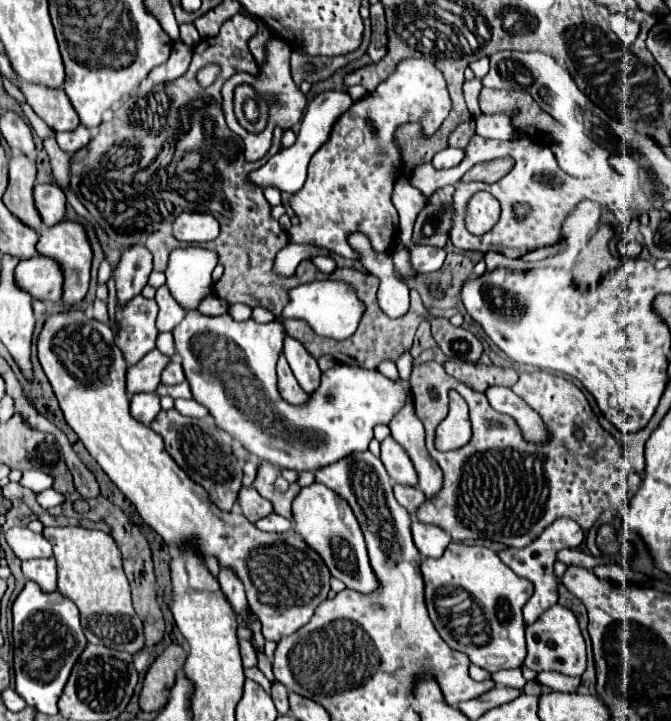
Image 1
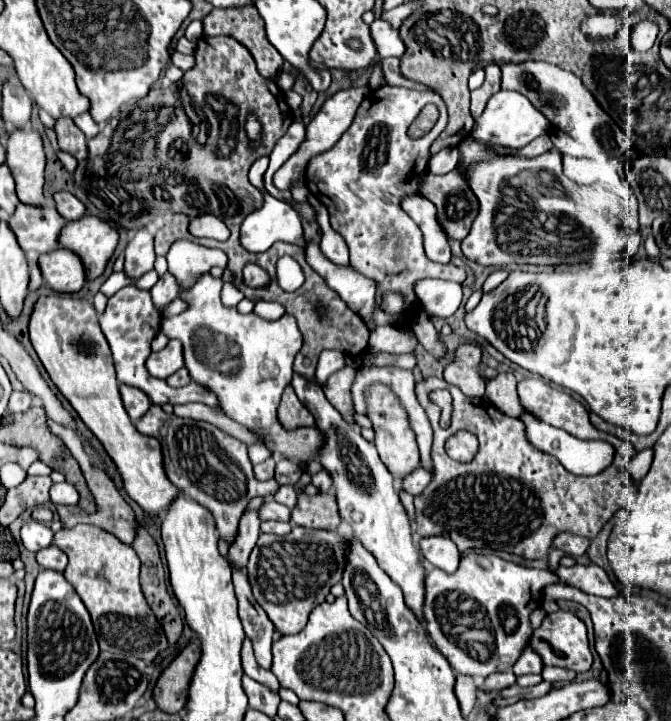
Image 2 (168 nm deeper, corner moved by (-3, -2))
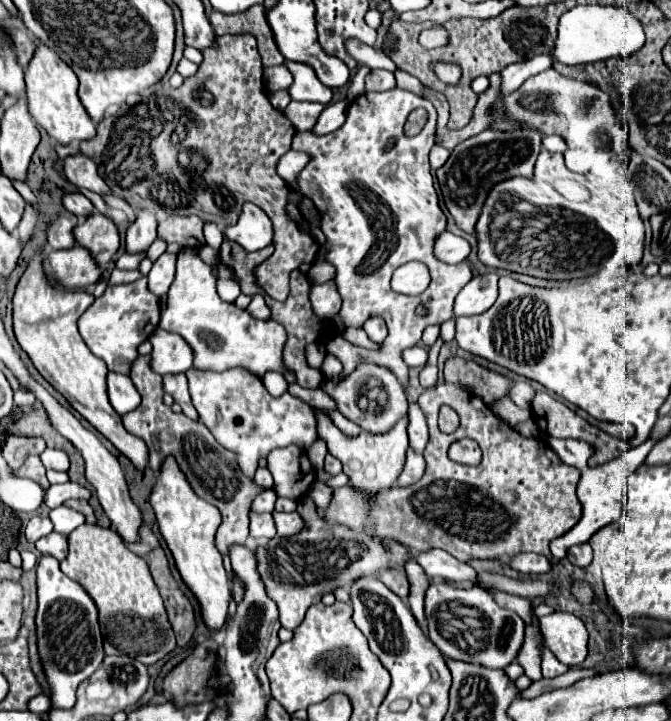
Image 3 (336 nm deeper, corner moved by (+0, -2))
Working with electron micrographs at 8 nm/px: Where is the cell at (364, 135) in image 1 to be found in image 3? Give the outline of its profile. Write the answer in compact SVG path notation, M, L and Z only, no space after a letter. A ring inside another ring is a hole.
M391 88L387 92L365 92L357 96L339 130L325 136L297 132L293 138L295 150L311 154L311 162L299 174L299 190L313 200L321 214L319 228L327 236L327 260L337 268L335 282L343 304L375 304L375 316L381 316L389 330L379 350L355 346L343 336L333 338L325 350L343 364L341 374L331 378L333 384L345 380L359 364L369 362L393 370L401 386L407 388L409 370L401 352L421 340L425 326L443 324L453 316L455 296L473 278L469 264L449 266L433 256L433 238L445 230L445 214L439 208L427 158L435 144L435 128L437 110L427 98ZM419 106L429 112L429 120L421 134L407 138L403 134L405 120ZM389 140L395 140L395 144L385 150ZM409 260L419 260L431 270L431 284L419 296L399 294L389 286L393 272ZM343 288L347 288L345 296ZM417 306L425 306L427 314L419 316L415 312Z

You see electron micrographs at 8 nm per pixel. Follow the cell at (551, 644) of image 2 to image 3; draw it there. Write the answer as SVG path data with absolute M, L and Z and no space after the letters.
M553 612L539 622L545 646L559 662L579 666L587 658L587 630L577 616L569 612Z

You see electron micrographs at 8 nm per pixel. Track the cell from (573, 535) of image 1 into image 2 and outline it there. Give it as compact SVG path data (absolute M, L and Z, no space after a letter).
M564 532L564 534L560 534L560 536L554 538L554 548L564 550L572 558L582 556L588 550L588 546L590 546L590 540L588 538L576 536L576 534L568 534L568 532Z

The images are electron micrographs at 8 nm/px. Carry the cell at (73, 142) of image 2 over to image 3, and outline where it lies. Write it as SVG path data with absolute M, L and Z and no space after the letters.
M75 154L75 156L67 156L63 160L65 164L65 176L69 178L71 184L87 188L91 192L97 194L111 194L111 190L105 186L103 178L97 174L97 166L91 158L87 158L85 154Z

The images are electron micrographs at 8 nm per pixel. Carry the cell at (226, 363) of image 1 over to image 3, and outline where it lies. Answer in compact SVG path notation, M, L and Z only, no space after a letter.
M181 248L177 256L177 274L173 286L167 292L167 308L161 312L159 328L177 332L193 350L193 368L225 372L231 368L243 368L257 378L267 372L283 372L283 348L285 328L275 320L257 320L247 310L235 304L223 302L215 290L213 268L207 266L193 250Z

